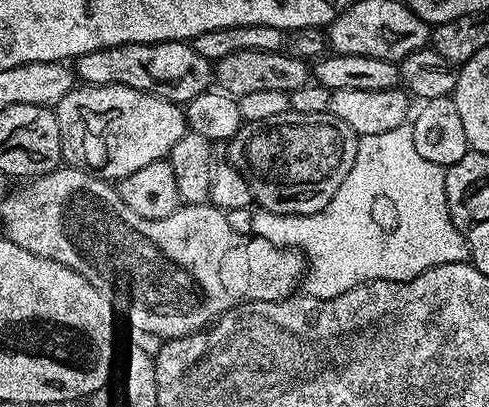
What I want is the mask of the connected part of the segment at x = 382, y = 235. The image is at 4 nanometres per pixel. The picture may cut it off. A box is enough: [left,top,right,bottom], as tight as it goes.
[251,124,469,299]

